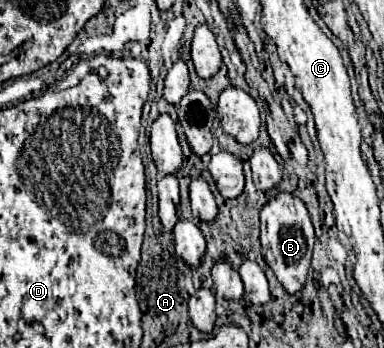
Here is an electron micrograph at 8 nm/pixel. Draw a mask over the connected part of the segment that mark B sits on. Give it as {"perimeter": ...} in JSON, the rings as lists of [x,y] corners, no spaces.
{"perimeter":[[[279,192],[261,208],[263,258],[289,294],[299,292],[307,280],[313,244],[315,244],[315,230],[313,230],[307,206],[299,196],[293,196],[289,192]]]}

